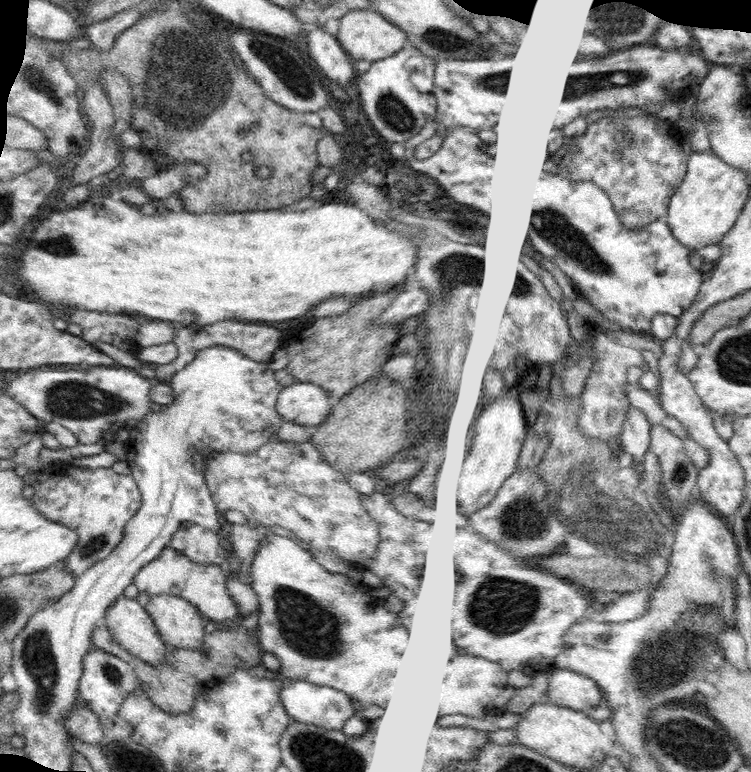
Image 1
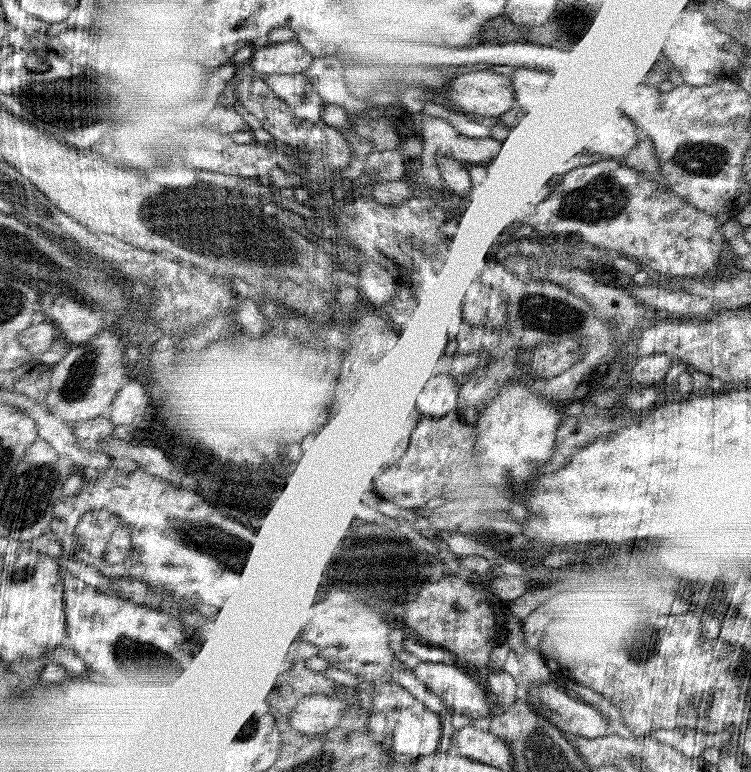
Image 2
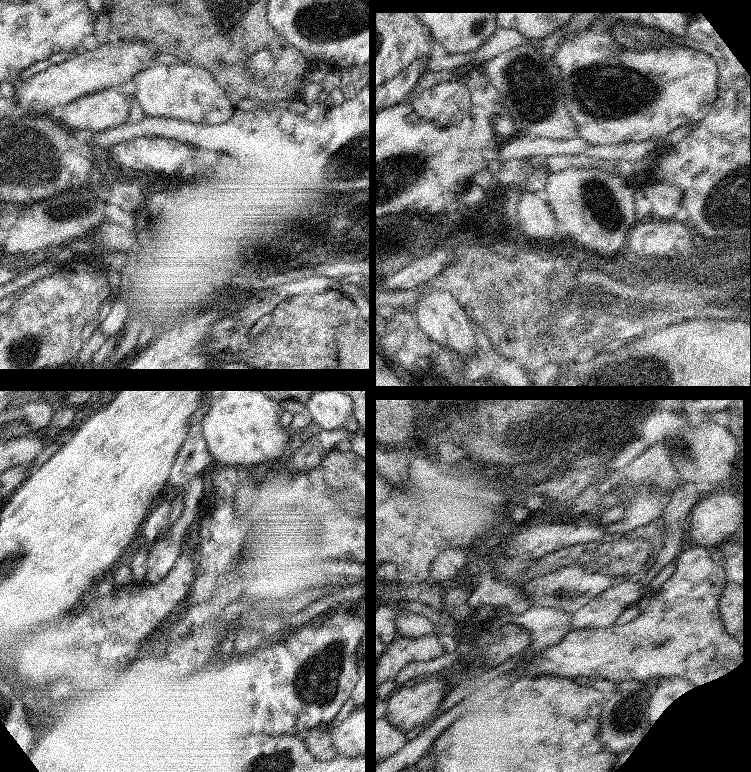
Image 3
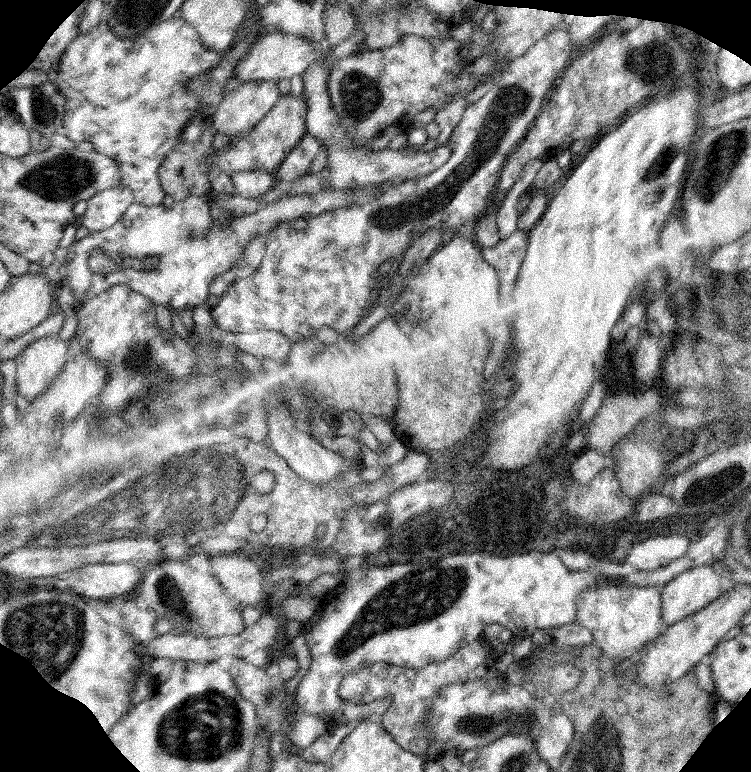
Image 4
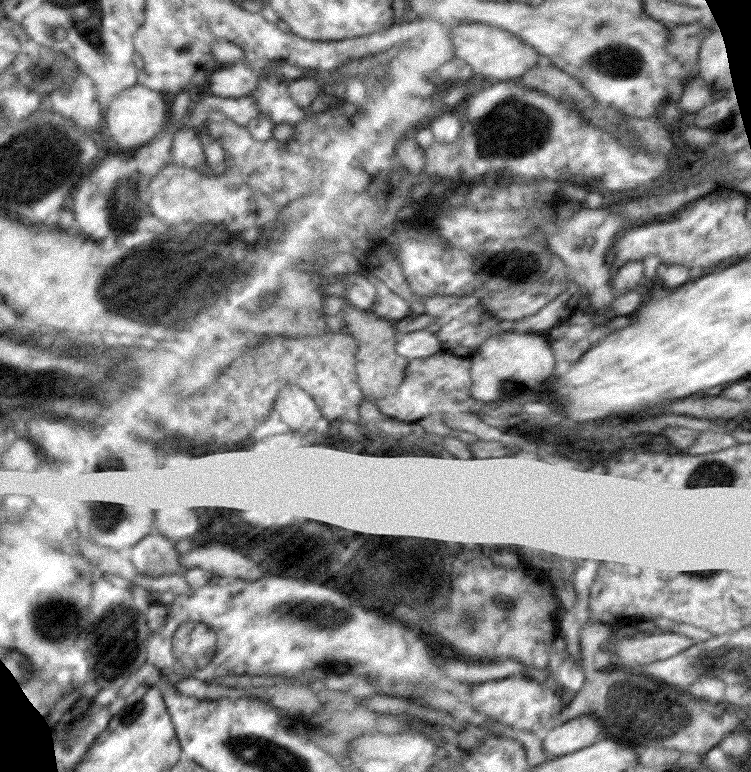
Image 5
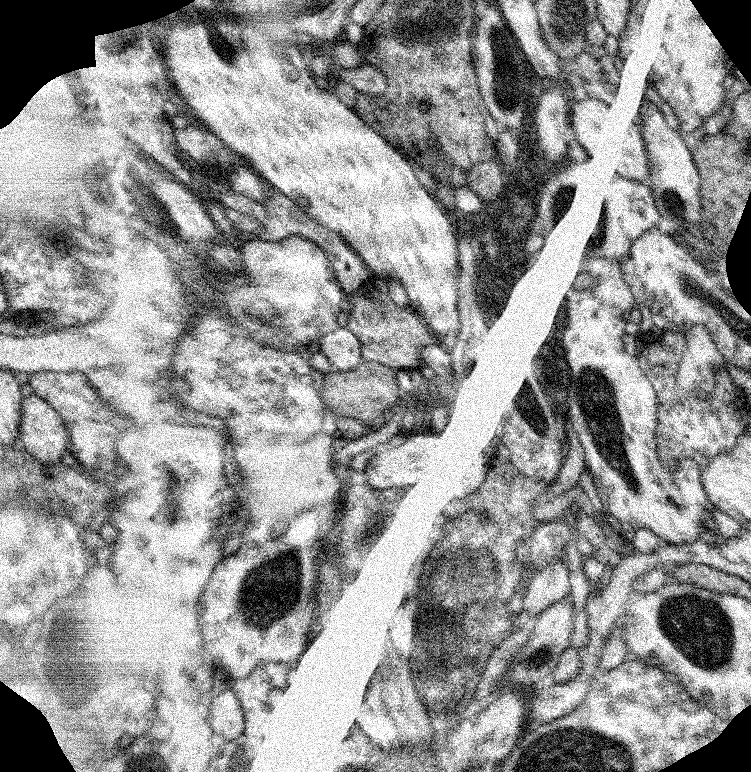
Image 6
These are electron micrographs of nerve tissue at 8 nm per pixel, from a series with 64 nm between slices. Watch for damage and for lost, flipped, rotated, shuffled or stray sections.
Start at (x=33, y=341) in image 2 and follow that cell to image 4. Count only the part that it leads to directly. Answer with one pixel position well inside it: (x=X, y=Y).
(x=140, y=622)

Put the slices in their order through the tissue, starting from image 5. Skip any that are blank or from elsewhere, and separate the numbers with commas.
5, 2, 3, 4, 6, 1

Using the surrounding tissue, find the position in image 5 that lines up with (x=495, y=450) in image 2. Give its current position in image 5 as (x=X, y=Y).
(x=493, y=369)

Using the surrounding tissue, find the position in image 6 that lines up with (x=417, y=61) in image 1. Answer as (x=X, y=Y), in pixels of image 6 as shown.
(x=643, y=207)

